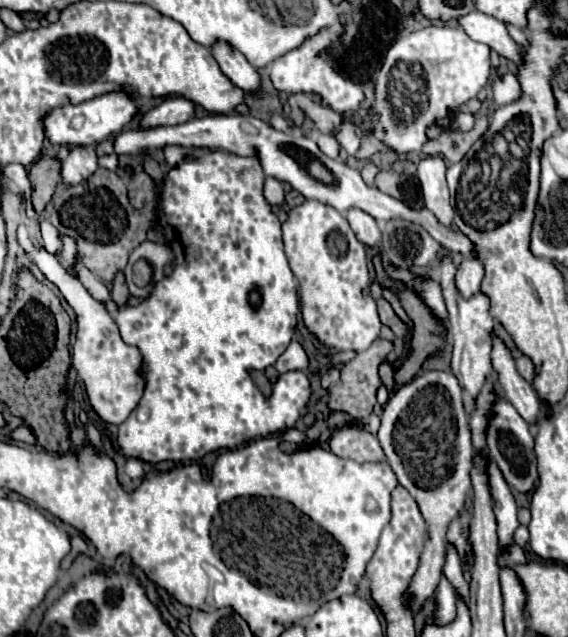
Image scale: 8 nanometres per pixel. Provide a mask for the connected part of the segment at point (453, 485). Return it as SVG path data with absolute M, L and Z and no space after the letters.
M432 370L400 386L384 406L378 440L400 486L404 486L420 506L428 528L420 566L406 590L406 606L416 616L424 604L434 598L444 566L446 526L464 508L464 500L470 490L470 458L474 448L462 402L462 388L454 374Z

